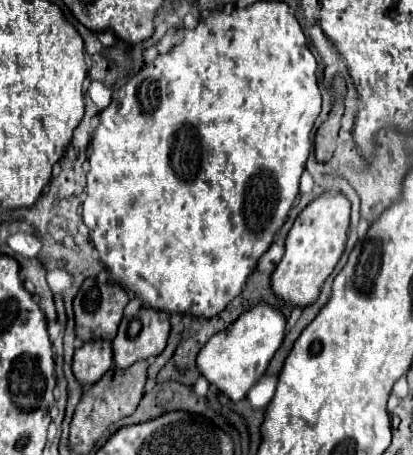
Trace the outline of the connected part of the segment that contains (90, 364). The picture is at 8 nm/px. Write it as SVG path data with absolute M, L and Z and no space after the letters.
M98 342L98 346L80 346L72 358L74 378L82 386L92 386L98 382L112 366L110 342Z

